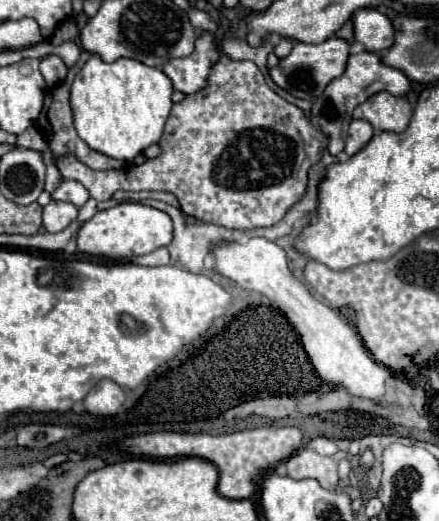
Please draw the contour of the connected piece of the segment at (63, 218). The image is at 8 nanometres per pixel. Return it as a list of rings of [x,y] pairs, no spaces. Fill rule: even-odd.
[[[51,200],[43,208],[43,226],[47,232],[59,232],[67,228],[75,218],[77,218],[77,208],[71,206],[69,202]]]

